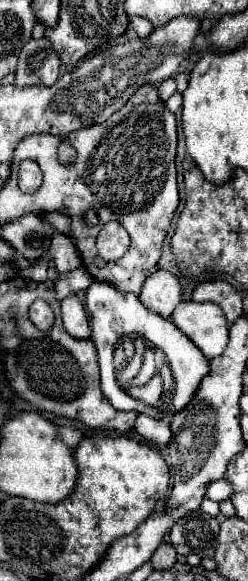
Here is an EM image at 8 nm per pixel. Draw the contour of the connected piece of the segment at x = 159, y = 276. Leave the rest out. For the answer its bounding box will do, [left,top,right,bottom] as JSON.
[139,265,181,317]

